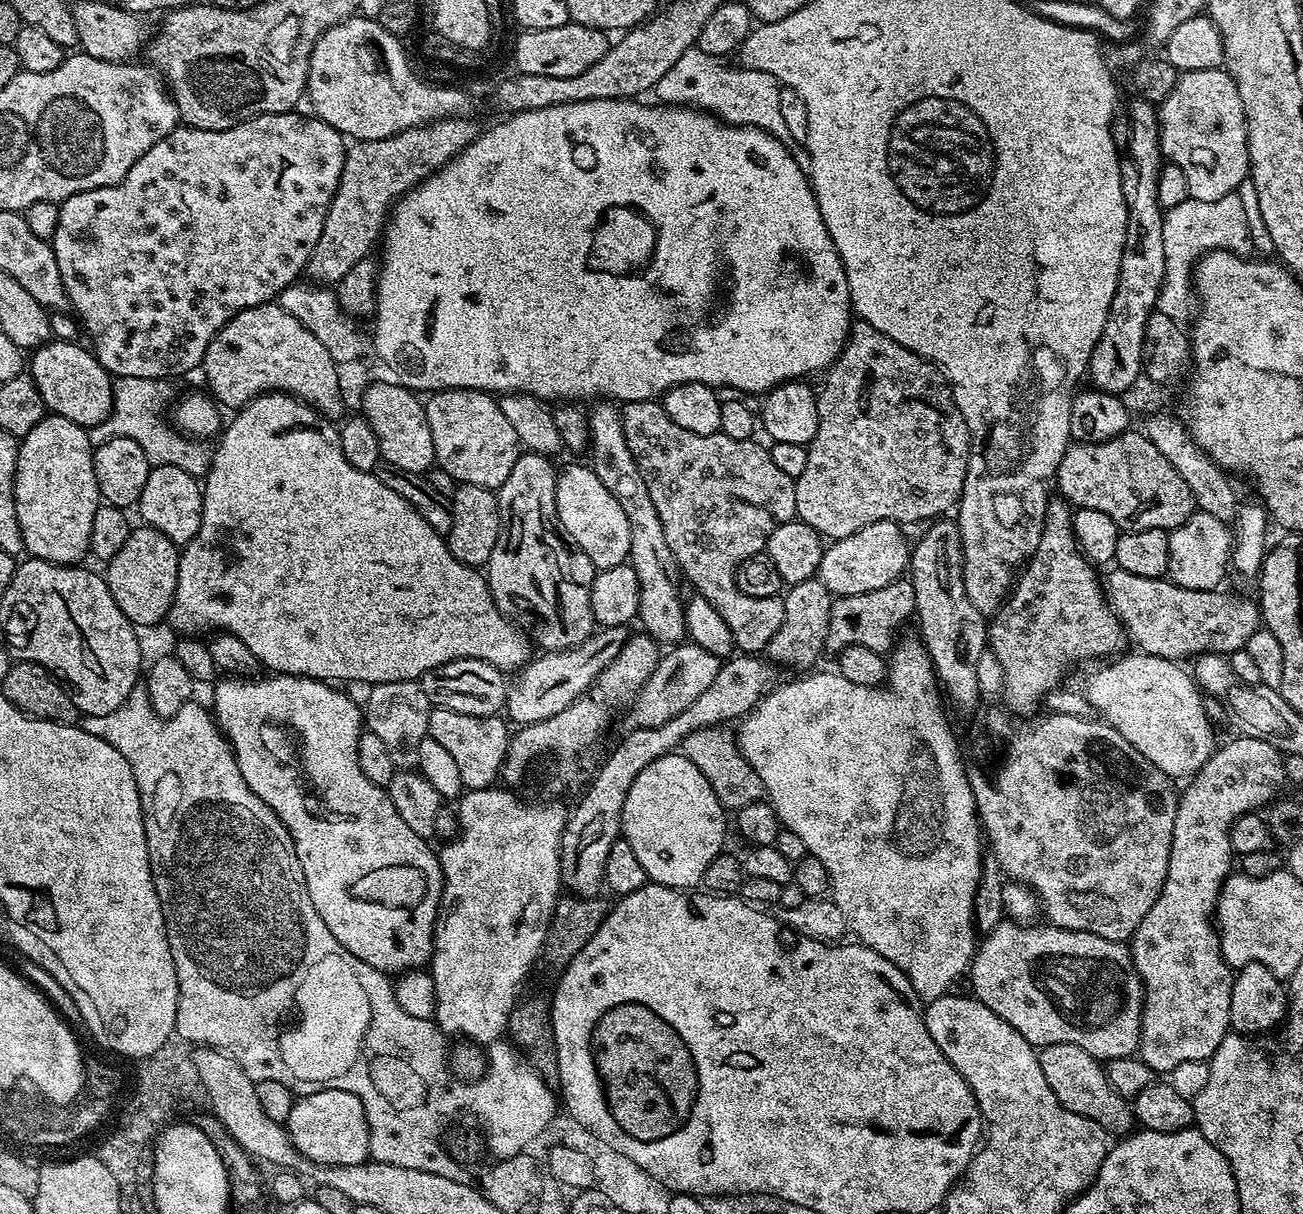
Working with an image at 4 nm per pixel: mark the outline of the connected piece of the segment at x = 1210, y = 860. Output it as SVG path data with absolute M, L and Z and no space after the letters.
M1271 746L1259 750L1261 752L1213 751L1212 757L1185 783L1188 785L1184 792L1182 788L1176 802L1170 862L1162 894L1158 902L1150 906L1150 914L1138 922L1136 933L1130 938L1132 965L1144 984L1138 1059L1146 1062L1146 1066L1150 1066L1156 1074L1172 1072L1179 1064L1211 1060L1222 1038L1230 1032L1230 994L1234 972L1220 955L1220 937L1214 923L1220 888L1234 868L1234 853L1228 831L1239 816L1271 805L1277 799L1276 791L1286 784L1284 756Z

